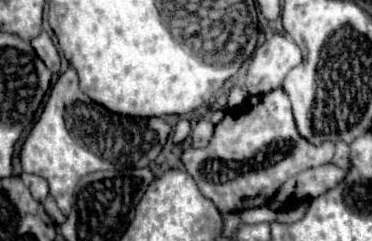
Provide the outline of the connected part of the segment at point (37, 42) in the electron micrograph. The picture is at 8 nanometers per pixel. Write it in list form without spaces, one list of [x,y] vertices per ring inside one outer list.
[[[43,31],[43,33],[39,33],[39,35],[31,41],[31,45],[33,45],[33,49],[37,51],[39,59],[47,65],[47,69],[49,69],[51,73],[59,73],[59,65],[61,65],[61,63],[59,63],[59,53],[57,53],[57,49],[55,49],[51,37]]]

